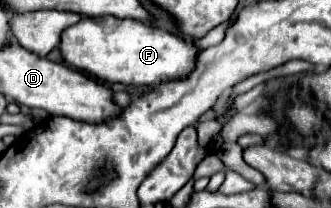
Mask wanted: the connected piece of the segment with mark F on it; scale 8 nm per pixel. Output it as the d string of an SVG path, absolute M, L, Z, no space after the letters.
M84 18L62 32L62 58L70 66L98 80L120 82L126 86L156 88L162 82L188 78L194 72L200 54L202 50L194 40L128 18Z

